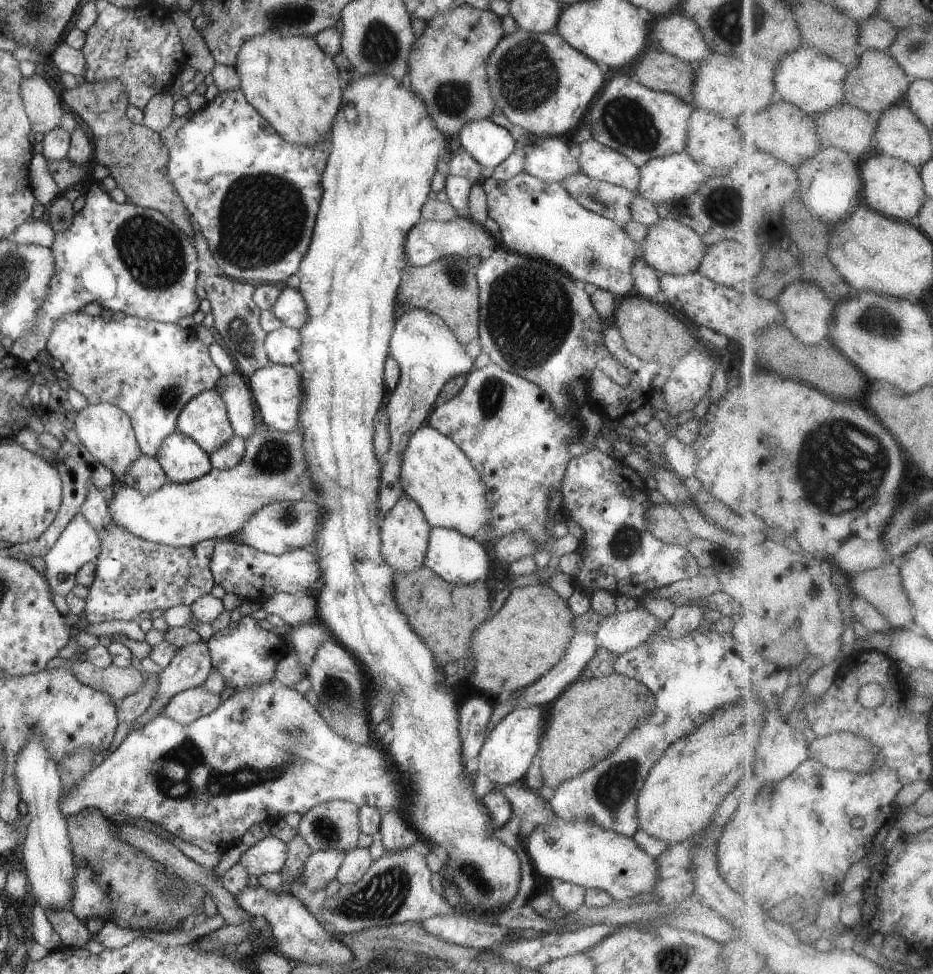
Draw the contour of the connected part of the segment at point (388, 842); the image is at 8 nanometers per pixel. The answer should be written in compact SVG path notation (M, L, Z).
M388 810L384 816L381 816L378 837L381 839L385 852L390 854L402 852L418 840L416 832L408 826L408 822L402 818L398 810Z

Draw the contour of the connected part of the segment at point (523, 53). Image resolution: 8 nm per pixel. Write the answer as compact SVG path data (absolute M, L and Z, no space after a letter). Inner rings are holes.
M520 28L500 38L492 54L488 56L486 74L489 76L491 95L498 110L503 111L514 126L521 126L528 130L530 136L538 138L565 139L576 124L582 123L587 108L606 84L604 73L597 62L564 42L564 38L560 38L558 33L531 33Z

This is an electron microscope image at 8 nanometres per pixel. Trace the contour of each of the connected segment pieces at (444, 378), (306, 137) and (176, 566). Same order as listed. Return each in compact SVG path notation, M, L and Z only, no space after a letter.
M425 310L399 311L389 340L389 356L398 362L400 378L398 386L388 393L385 410L388 415L388 430L390 430L390 448L382 466L380 488L378 488L378 508L380 518L405 495L400 484L400 467L402 466L402 450L408 439L416 429L426 424L430 411L438 403L440 390L456 376L467 375L473 366L470 355L466 352L466 345L454 336L454 332L447 327L444 319Z
M263 32L244 42L238 52L234 69L240 78L240 89L246 100L265 118L288 144L298 146L314 146L322 140L329 140L330 131L336 114L340 110L344 82L340 79L340 71L330 55L325 54L316 43L315 37L288 36L282 38L276 32Z
M94 486L90 488L90 492L86 496L81 513L98 532L101 540L101 551L95 560L95 577L89 586L86 607L81 615L82 623L131 620L144 610L147 612L154 612L158 609L166 611L178 605L190 606L198 597L210 593L210 590L214 588L215 582L209 566L216 540L206 539L196 543L196 546L178 548L138 538L132 532L128 532L112 522L103 492Z

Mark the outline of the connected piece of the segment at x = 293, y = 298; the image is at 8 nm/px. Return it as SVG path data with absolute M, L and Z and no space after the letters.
M288 286L284 287L280 298L278 298L271 310L283 325L296 330L300 330L308 320L306 300L302 298L302 294L298 289Z

